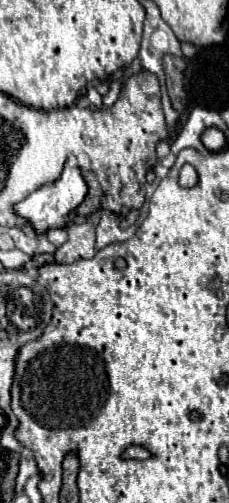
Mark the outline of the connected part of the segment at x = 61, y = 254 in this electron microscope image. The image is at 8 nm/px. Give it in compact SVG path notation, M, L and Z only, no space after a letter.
M91 214L84 224L75 224L70 228L70 238L66 244L62 244L54 256L58 264L72 264L80 258L92 258L96 254L95 249L95 228L100 218Z

